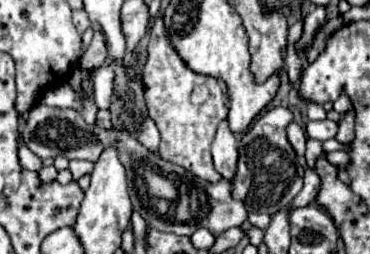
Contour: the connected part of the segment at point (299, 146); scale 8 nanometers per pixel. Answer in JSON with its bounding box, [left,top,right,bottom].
[287,123,305,157]

